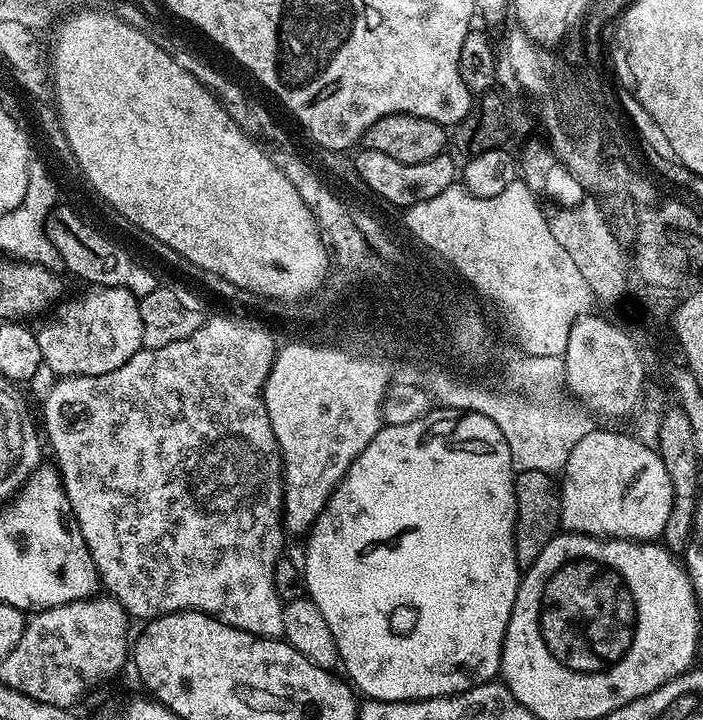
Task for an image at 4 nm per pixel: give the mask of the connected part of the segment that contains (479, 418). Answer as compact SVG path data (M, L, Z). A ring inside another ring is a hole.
M437 407L429 410L423 416L419 416L414 422L402 422L401 424L385 423L378 434L358 454L358 458L350 467L348 473L340 480L340 484L332 492L332 497L326 502L322 514L314 522L314 526L307 533L308 545L304 548L304 562L302 569L304 573L305 586L307 588L307 599L313 600L322 610L322 618L326 618L326 626L330 626L330 634L334 634L334 642L338 646L340 664L345 668L347 679L354 685L357 693L363 694L369 700L385 700L386 702L398 702L399 700L429 700L435 696L456 696L460 692L470 690L479 684L486 684L497 679L500 670L500 655L504 649L504 635L510 622L512 607L516 601L516 595L520 589L520 578L522 569L516 560L516 482L514 479L514 469L511 464L510 448L506 444L506 438L502 431L490 420L480 413L464 412L458 409Z

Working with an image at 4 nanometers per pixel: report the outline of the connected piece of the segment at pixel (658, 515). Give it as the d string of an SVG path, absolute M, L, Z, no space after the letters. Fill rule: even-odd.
M597 430L582 438L566 462L560 490L560 526L565 532L618 540L659 541L672 509L672 483L659 451L624 432Z

